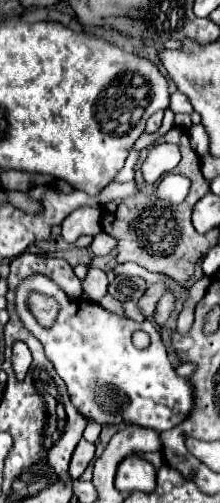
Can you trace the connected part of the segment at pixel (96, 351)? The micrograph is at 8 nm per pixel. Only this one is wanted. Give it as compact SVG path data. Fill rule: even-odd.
M31 275L29 279L21 281L21 285L17 287L17 313L21 317L21 321L25 323L25 327L43 343L45 347L45 355L47 359L55 365L55 371L59 373L59 377L67 383L69 389L69 397L73 401L73 405L87 417L93 419L97 423L135 423L141 427L151 427L155 431L167 431L177 427L183 419L187 419L187 415L191 415L193 407L195 407L195 387L191 383L189 377L179 377L167 357L165 345L161 343L161 335L155 329L155 325L151 321L143 321L143 323L133 323L121 315L109 313L105 311L101 305L97 303L87 303L81 299L67 299L67 295L45 275ZM33 293L41 293L47 297L53 297L61 309L57 315L57 321L51 327L43 327L35 315L31 313L27 299ZM133 331L145 331L151 337L151 343L147 349L137 349L131 343L131 335Z

